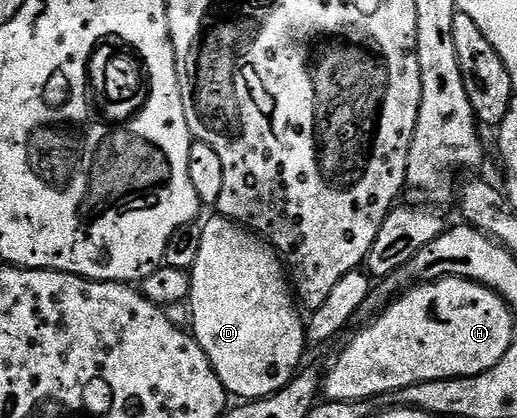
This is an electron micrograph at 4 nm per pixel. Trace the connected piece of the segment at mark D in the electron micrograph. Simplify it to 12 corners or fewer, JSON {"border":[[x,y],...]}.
{"border":[[218,214],[191,328],[225,391],[263,400],[309,348],[279,253]]}

